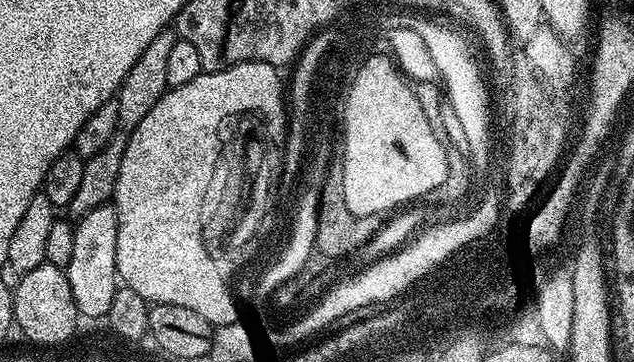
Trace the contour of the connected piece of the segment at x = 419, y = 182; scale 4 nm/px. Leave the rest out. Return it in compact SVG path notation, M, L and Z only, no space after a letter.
M382 56L376 60L371 60L366 65L363 72L355 79L355 92L353 94L353 102L349 102L347 106L347 196L350 203L356 211L373 211L376 212L386 203L395 204L407 200L407 196L426 197L437 186L448 183L449 180L449 152L443 149L440 133L434 132L429 126L429 122L425 122L425 110L421 110L421 102L417 102L414 87L398 72L396 61L391 56Z

